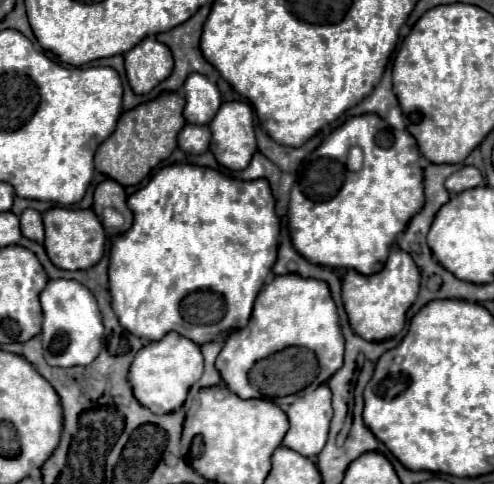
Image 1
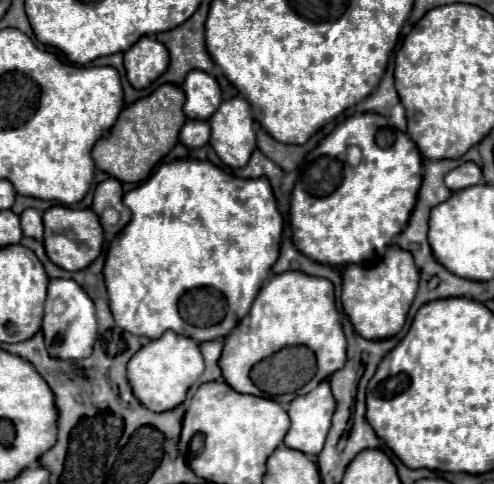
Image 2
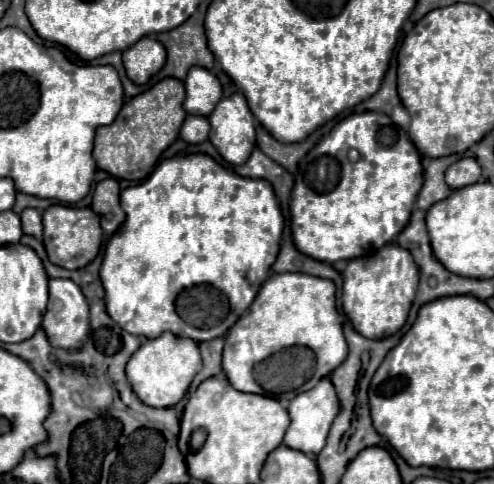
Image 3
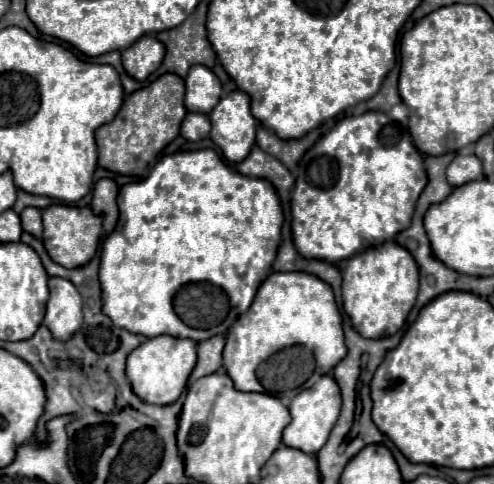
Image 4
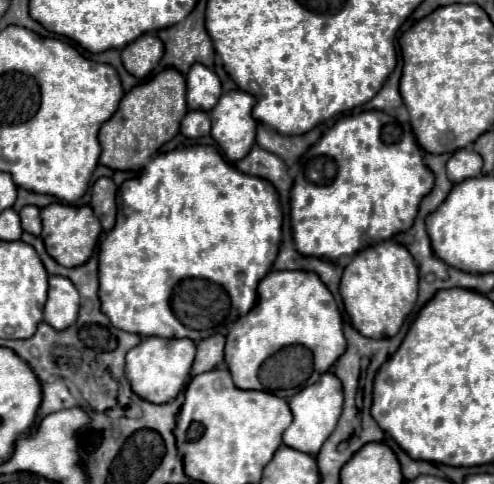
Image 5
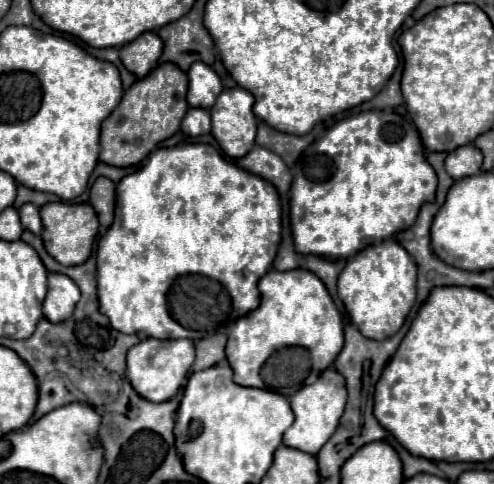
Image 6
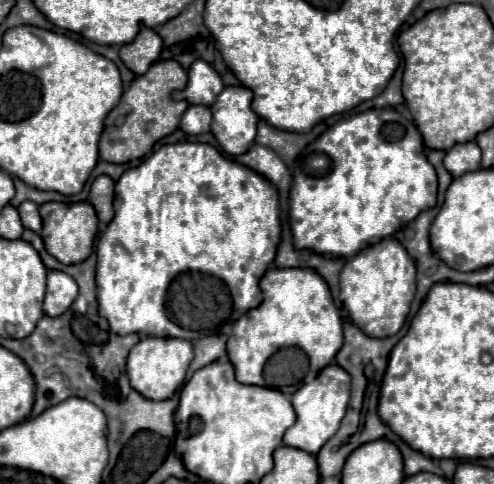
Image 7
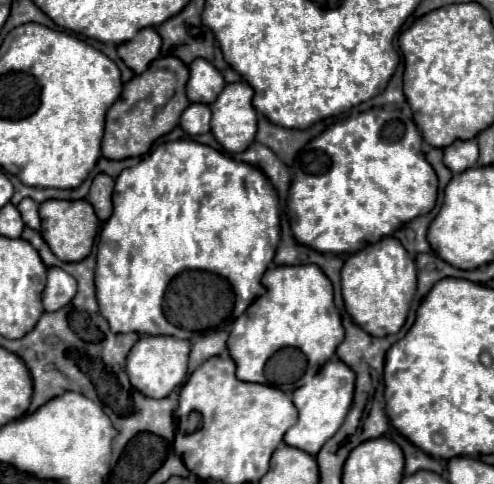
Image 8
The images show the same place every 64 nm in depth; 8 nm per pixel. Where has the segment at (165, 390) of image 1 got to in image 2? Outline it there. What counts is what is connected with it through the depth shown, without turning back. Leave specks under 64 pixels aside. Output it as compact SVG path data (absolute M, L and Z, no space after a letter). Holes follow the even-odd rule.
M164 332L162 338L150 340L128 362L128 382L134 396L152 412L166 412L184 402L188 388L204 372L204 360L198 344L192 338L176 332Z

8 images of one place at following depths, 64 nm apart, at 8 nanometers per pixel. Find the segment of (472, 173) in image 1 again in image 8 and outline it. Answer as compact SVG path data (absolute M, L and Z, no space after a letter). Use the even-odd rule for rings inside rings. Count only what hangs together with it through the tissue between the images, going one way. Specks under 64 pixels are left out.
M456 140L456 144L444 148L444 164L454 174L474 168L476 162L478 162L476 140Z

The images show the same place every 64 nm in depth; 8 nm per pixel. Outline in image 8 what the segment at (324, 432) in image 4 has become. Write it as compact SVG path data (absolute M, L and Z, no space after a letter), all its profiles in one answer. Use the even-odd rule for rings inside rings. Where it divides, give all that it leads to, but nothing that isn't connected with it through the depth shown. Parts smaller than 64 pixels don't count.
M332 358L320 372L304 386L300 386L294 392L294 406L298 408L298 422L284 434L284 442L288 446L300 448L308 454L318 454L318 450L324 446L326 440L330 440L338 428L342 426L348 408L352 406L352 394L354 394L354 372L338 358Z

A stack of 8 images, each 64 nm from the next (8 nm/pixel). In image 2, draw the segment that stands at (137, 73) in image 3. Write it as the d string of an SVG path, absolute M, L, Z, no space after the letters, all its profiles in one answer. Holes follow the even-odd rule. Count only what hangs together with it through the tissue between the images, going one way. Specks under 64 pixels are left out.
M140 38L128 52L124 52L124 66L130 84L136 90L148 88L168 68L168 48L156 38Z

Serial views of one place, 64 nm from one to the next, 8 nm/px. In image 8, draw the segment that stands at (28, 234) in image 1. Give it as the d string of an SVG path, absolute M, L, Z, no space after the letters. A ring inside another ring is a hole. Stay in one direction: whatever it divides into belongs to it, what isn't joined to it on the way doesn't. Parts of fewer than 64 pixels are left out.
M24 198L20 204L20 214L22 214L22 220L26 226L30 226L32 230L40 230L40 216L38 216L38 204L30 198Z

